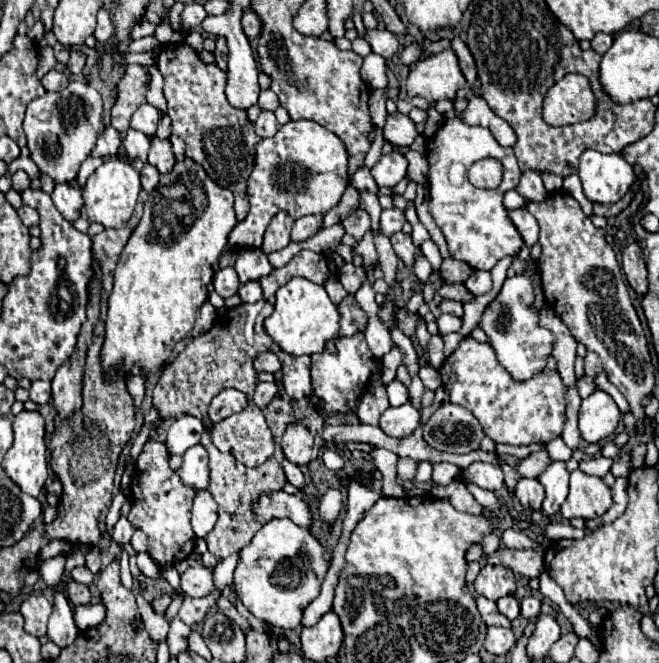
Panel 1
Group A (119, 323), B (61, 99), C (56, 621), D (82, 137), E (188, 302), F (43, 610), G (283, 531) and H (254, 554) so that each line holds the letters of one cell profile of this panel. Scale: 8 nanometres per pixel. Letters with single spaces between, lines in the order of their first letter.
A E
B D
C
F
G H

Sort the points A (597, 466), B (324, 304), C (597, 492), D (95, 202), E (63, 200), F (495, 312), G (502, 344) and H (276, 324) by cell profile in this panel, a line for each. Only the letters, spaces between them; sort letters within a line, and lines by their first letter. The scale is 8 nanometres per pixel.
A
B H
C
D
E
F G

